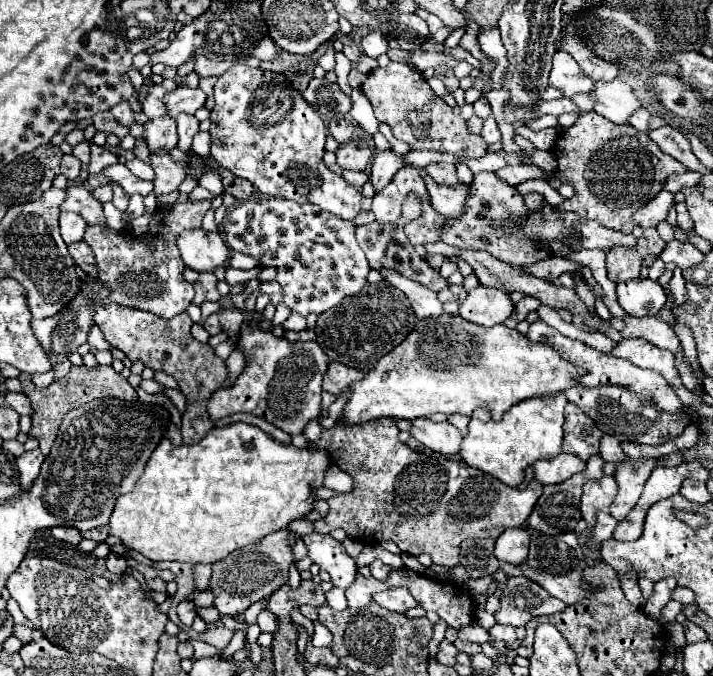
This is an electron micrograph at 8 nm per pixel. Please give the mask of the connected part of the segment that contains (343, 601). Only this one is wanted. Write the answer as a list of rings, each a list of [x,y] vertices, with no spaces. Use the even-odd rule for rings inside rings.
[[[333,587],[331,591],[325,593],[327,595],[327,603],[333,607],[333,609],[345,609],[347,607],[347,597],[345,597],[345,589],[339,589],[339,587]]]

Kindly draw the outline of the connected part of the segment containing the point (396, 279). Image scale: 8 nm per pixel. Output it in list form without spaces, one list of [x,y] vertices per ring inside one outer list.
[[[383,273],[383,277],[391,285],[399,287],[409,297],[409,301],[413,305],[413,311],[419,319],[429,319],[429,317],[441,317],[443,315],[443,303],[439,301],[435,291],[431,291],[431,289],[423,287],[421,283],[415,283],[415,281],[407,279],[399,273]]]

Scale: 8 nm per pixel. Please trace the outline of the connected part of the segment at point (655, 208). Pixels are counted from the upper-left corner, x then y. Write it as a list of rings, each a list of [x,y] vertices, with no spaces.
[[[659,191],[651,203],[643,205],[639,211],[633,213],[633,219],[637,221],[639,227],[647,229],[647,227],[657,227],[659,221],[663,221],[667,217],[669,207],[673,205],[673,193],[669,191]]]

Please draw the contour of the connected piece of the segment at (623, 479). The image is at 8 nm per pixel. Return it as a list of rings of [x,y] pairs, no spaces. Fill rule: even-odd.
[[[625,457],[623,461],[615,463],[617,465],[615,479],[619,485],[619,493],[609,507],[609,513],[613,513],[617,521],[623,521],[623,517],[627,517],[627,513],[633,509],[633,505],[643,493],[645,481],[649,479],[657,463],[659,459],[647,459],[647,461],[641,461],[641,465],[637,465],[637,461],[633,461],[631,457]]]

